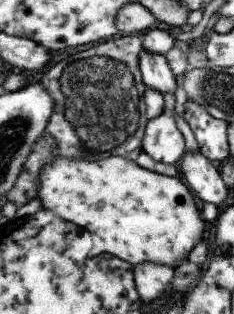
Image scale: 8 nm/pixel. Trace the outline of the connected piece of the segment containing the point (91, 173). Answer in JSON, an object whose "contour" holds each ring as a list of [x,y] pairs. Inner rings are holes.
{"contour":[[[122,156],[96,161],[53,159],[40,169],[37,198],[42,208],[90,233],[92,255],[116,256],[131,266],[148,262],[175,269],[202,242],[205,221],[182,176],[150,171]]]}

